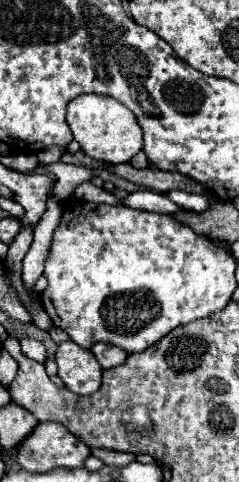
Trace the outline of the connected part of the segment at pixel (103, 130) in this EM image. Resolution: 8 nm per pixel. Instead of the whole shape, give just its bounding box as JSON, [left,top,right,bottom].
[66,93,144,165]

